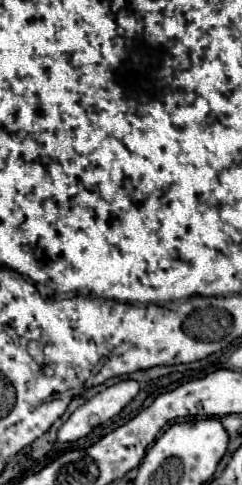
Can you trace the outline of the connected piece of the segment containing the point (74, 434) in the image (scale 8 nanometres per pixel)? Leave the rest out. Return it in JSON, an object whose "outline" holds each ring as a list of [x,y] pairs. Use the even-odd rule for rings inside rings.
{"outline":[[[121,380],[103,392],[95,394],[89,402],[79,406],[69,420],[59,428],[59,442],[73,442],[87,436],[95,426],[117,416],[139,392],[139,384],[135,380]]]}

